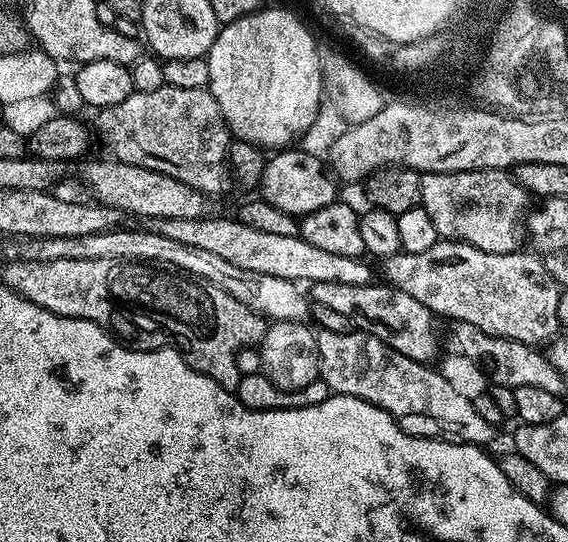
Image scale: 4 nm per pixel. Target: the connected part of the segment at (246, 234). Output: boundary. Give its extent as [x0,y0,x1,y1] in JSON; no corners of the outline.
[141,216,371,284]

